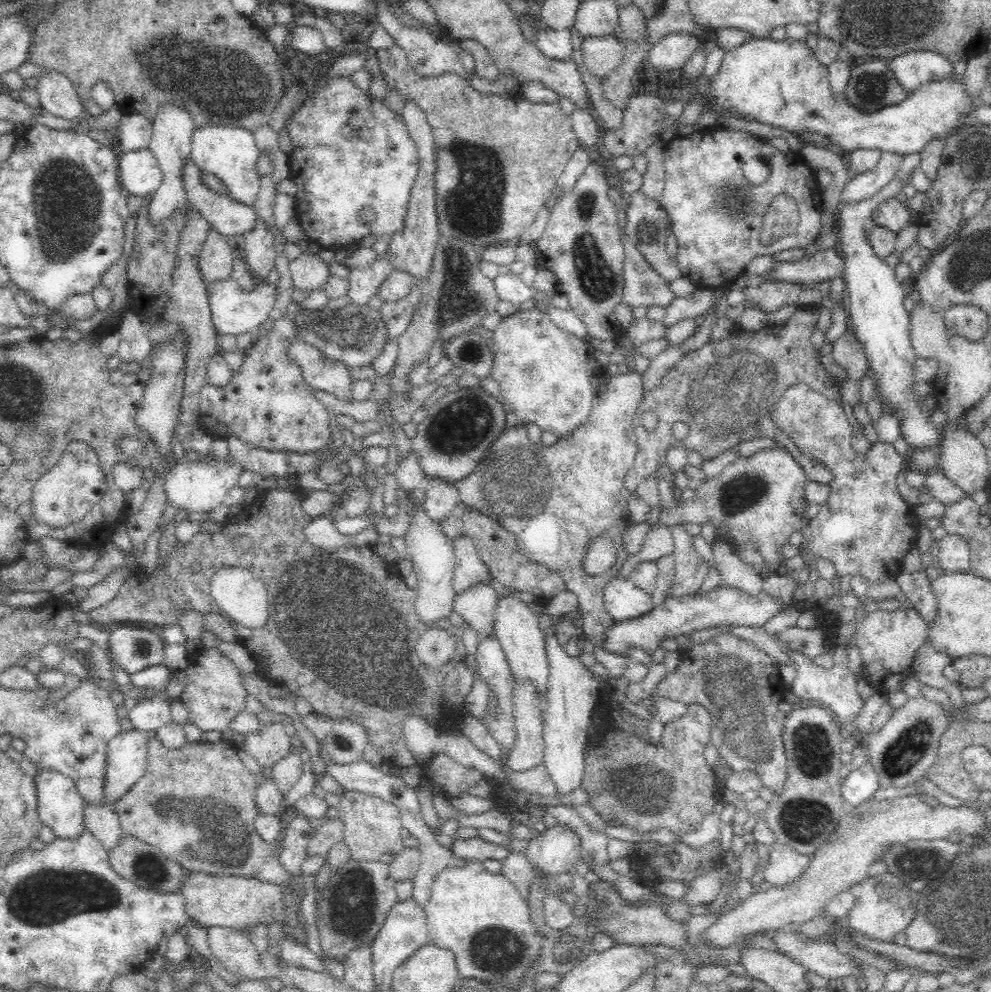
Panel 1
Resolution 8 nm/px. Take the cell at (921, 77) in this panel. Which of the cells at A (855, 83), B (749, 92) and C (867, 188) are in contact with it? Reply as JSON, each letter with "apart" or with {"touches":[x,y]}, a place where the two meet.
{"A":{"touches":[895,78]},"B":{"touches":[929,81]},"C":"apart"}

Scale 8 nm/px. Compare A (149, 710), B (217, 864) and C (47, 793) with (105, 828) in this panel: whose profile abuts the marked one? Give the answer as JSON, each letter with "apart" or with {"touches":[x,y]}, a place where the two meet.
{"A":"apart","B":{"touches":[118,818]},"C":{"touches":[83,816]}}

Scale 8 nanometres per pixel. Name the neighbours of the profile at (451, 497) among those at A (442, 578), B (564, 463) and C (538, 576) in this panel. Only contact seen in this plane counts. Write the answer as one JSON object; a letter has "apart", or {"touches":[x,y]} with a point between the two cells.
{"A":{"touches":[430,518]},"B":{"touches":[456,491]},"C":{"touches":[450,513]}}

